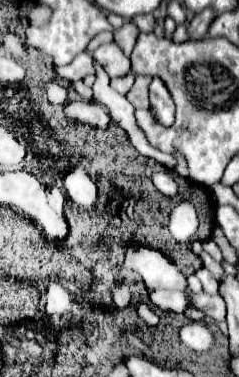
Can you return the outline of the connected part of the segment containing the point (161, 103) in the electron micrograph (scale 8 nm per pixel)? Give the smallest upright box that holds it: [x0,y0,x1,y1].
[149,77,175,127]

